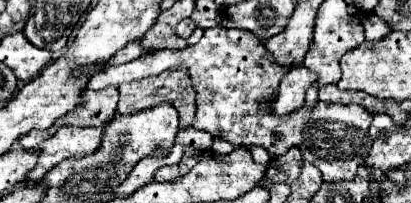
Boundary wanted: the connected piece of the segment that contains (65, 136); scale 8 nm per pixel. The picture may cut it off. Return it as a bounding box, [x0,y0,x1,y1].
[29,123,107,181]

